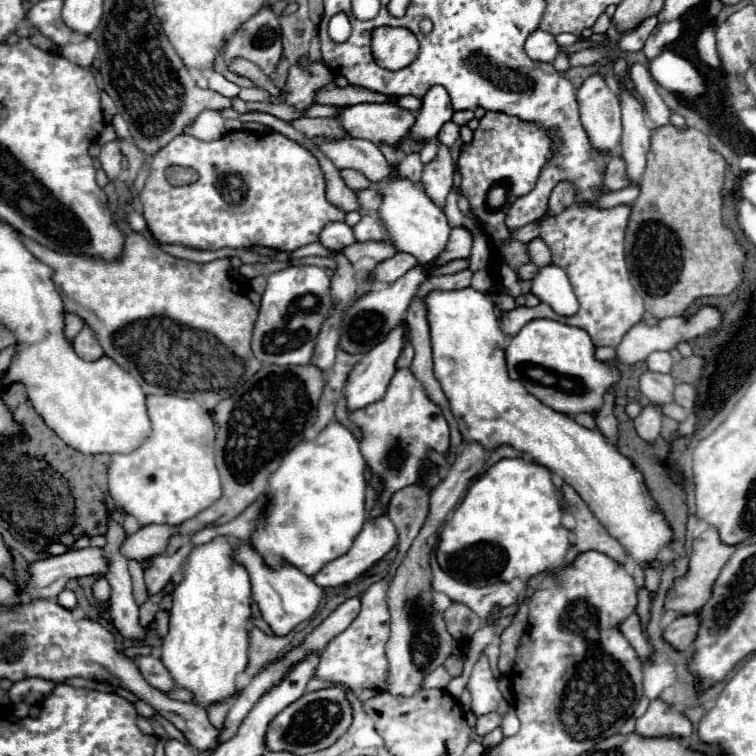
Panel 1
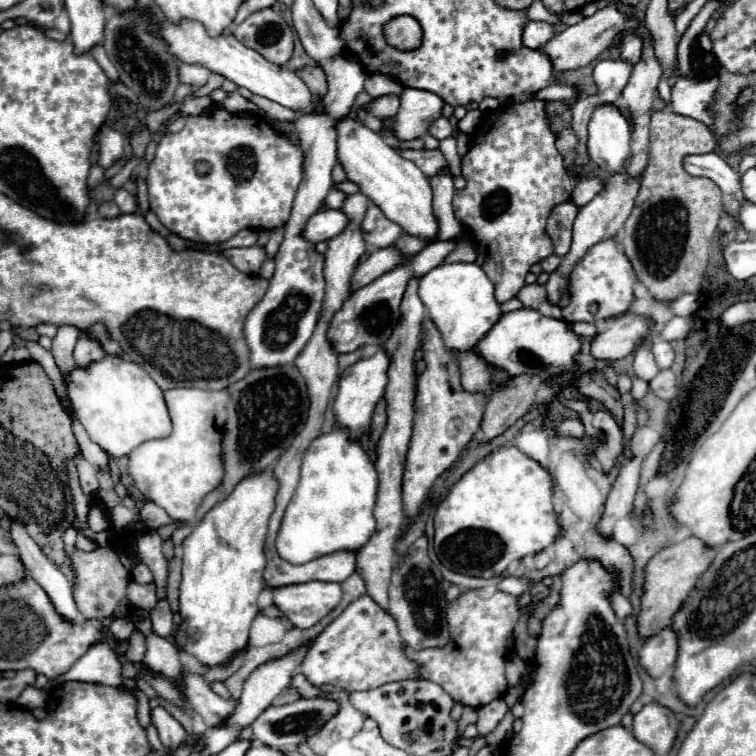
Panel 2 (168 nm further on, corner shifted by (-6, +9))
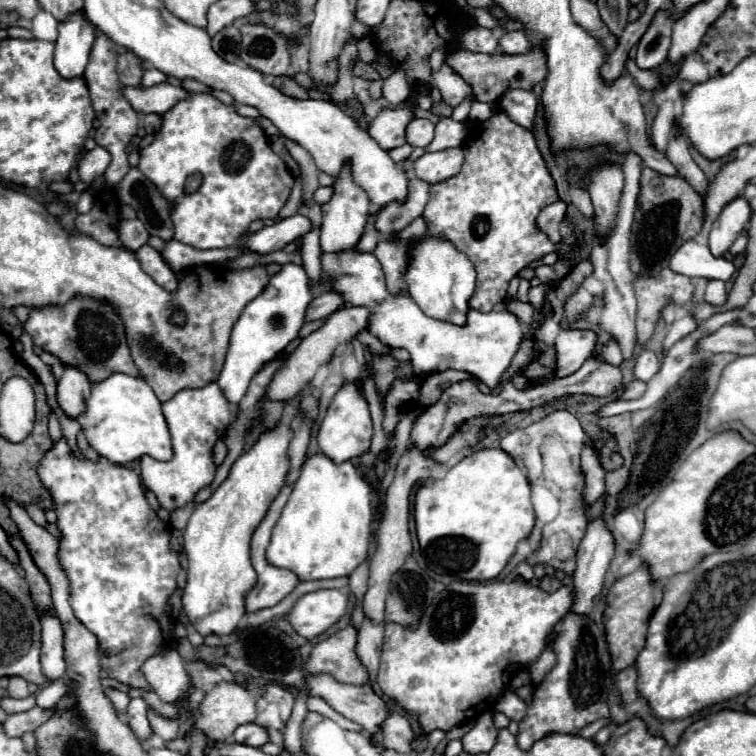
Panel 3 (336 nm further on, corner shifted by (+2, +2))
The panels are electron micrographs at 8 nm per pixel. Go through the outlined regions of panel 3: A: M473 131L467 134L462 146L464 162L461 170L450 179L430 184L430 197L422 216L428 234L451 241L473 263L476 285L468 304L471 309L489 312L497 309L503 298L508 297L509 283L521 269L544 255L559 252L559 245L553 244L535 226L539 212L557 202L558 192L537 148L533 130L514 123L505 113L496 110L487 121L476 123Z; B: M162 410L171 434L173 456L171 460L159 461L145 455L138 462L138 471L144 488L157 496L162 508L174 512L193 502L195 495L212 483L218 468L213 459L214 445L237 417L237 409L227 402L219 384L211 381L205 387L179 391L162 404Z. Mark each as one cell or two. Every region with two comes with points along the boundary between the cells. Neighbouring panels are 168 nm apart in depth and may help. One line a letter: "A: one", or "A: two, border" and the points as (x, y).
A: one
B: one

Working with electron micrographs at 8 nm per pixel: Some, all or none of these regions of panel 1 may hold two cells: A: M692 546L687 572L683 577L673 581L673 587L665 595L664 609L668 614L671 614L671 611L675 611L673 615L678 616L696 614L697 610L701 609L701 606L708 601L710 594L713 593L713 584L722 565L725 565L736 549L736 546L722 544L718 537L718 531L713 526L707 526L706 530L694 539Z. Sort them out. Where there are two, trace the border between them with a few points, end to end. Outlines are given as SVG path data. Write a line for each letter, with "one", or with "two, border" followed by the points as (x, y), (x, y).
A: one

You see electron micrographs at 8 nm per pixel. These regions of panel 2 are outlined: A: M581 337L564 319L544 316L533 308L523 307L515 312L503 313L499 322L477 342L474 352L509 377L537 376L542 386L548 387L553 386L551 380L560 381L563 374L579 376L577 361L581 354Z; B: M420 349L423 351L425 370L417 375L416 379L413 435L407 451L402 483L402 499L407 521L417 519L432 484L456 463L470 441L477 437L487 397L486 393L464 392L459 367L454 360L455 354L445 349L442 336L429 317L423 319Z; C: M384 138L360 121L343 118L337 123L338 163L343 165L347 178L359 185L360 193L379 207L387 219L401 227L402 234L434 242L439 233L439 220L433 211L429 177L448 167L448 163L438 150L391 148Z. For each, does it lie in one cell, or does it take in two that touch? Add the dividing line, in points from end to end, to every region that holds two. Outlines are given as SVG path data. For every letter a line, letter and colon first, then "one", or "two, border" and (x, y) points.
A: one
B: one
C: two, border (396, 148), (403, 157), (412, 161), (428, 177)

